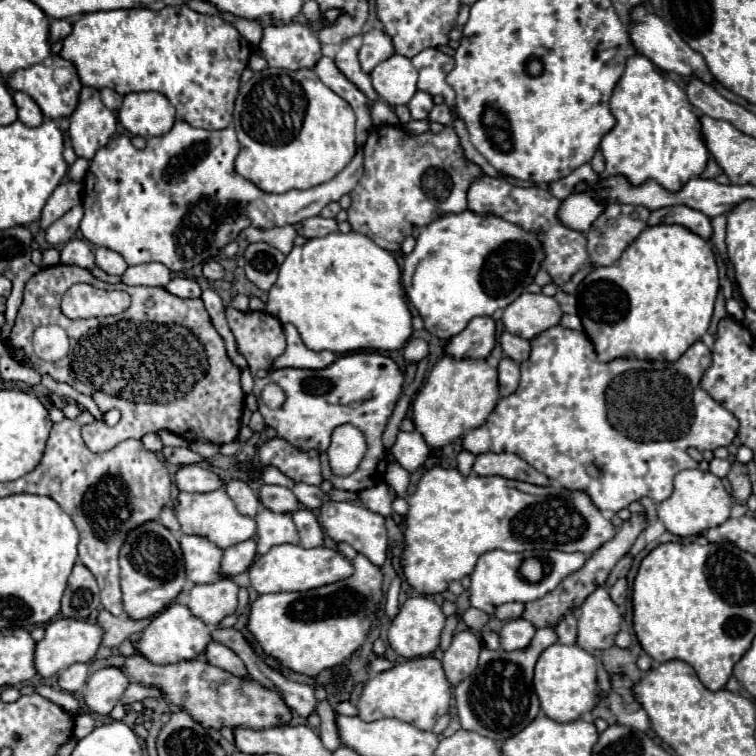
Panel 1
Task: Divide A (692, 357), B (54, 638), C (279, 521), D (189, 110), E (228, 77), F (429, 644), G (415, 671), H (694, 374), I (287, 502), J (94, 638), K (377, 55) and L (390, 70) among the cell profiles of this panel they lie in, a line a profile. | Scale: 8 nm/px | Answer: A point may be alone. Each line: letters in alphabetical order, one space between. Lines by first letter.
A H
B J
C
D E
F
G
I
K
L

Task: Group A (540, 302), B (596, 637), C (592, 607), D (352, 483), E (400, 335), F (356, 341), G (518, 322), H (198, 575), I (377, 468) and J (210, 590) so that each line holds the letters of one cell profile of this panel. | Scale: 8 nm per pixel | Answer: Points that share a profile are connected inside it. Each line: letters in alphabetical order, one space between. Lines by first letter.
A G
B C
D I
E F
H
J

